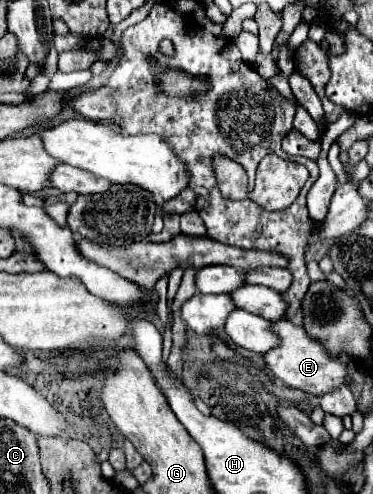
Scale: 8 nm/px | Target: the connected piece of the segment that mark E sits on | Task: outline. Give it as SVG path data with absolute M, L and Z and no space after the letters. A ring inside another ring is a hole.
M278 319L278 321L272 321L270 329L280 339L280 343L278 343L278 347L264 353L264 361L270 367L270 371L274 373L274 377L280 379L284 385L302 389L312 395L322 395L322 393L328 393L328 391L340 387L340 385L350 385L346 365L340 359L330 357L320 347L320 343L314 343L306 335L304 327L296 327L288 319Z

